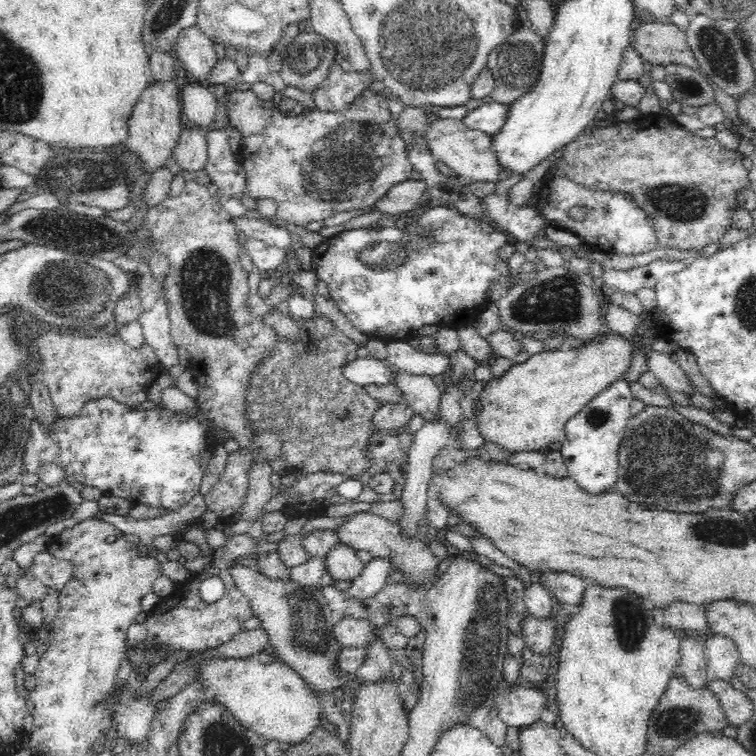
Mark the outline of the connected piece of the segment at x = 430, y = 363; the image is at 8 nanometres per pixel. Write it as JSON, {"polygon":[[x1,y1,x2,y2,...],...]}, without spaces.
{"polygon":[[407,341,387,343,387,359,396,371,413,375,432,377,436,374,447,375,450,371,448,355,416,351]]}

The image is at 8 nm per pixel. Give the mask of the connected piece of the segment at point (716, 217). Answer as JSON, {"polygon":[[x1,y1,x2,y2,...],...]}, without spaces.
{"polygon":[[660,120,660,126,646,125,638,130,632,126,634,122,614,122,608,127,584,131,574,142,565,146,562,157,553,163,555,170,551,175,546,174,543,182,561,176,579,186,598,190,626,190,649,215,660,248,685,251,719,243,731,228,732,218,739,208,738,192,750,187,749,171,742,164,744,156,737,150,726,150,715,137,700,138,686,128,666,124,664,120]]}

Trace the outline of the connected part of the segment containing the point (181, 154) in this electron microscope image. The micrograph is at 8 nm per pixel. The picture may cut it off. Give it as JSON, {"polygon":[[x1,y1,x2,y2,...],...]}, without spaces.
{"polygon":[[185,124,173,154,181,171,190,173,205,169,209,160,204,130]]}

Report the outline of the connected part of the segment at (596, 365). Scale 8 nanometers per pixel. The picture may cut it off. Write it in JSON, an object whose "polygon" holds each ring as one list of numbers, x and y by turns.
{"polygon":[[616,333,600,335,572,347,551,348,531,355,526,362,514,364,502,376,485,382,482,394,473,403,474,418,486,442,496,442,502,449,512,452,538,451,542,447,558,446,565,438,566,423,590,401,594,401,614,382,626,378,637,344]]}

